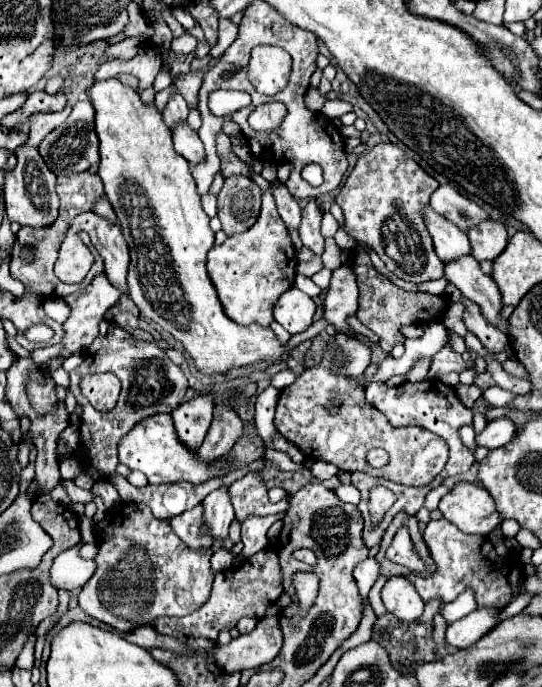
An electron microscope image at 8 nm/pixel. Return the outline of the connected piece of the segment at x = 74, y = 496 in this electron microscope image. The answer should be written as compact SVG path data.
M62 481L62 483L66 485L66 491L68 491L68 497L72 499L72 503L90 503L94 499L92 491L76 487L74 481Z

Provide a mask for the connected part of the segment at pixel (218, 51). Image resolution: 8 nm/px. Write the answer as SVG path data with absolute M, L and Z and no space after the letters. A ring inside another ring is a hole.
M230 19L220 21L220 39L218 39L216 47L210 51L210 55L220 57L236 41L236 37L238 37L238 25L232 23Z

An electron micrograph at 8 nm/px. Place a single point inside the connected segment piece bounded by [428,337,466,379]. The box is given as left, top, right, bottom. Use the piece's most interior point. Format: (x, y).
(446, 360)

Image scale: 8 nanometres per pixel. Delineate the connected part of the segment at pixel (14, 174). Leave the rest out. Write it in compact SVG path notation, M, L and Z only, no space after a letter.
M20 145L14 149L14 155L18 159L16 167L12 171L6 171L4 175L4 199L6 199L6 217L10 221L18 221L20 225L30 227L44 227L52 225L58 217L58 195L56 195L56 175L50 171L50 167L44 163L44 159L38 153L38 147Z

